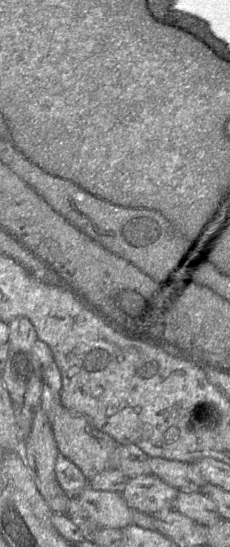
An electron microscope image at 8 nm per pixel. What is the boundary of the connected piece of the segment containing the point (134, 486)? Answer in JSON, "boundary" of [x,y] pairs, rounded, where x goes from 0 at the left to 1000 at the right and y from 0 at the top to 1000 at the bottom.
{"boundary":[[[609,868],[561,874],[526,905],[574,934],[665,941],[713,931],[752,931],[774,901],[674,868]]]}

